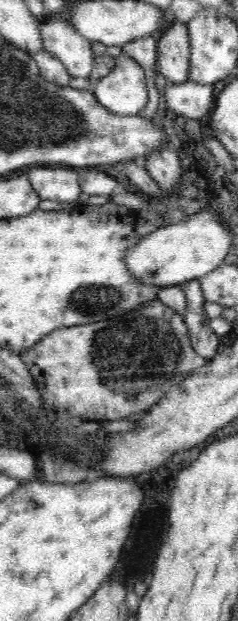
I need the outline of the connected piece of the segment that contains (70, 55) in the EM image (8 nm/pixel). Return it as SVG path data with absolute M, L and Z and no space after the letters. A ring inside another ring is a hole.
M64 17L40 25L43 49L66 65L73 78L86 79L95 67L91 40L84 38Z

